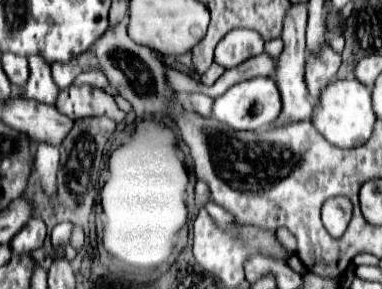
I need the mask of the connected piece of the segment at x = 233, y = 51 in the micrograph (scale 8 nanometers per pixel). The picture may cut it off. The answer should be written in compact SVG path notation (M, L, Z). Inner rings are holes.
M233 29L229 31L215 49L215 63L223 69L233 69L235 65L261 55L263 39L251 29Z

